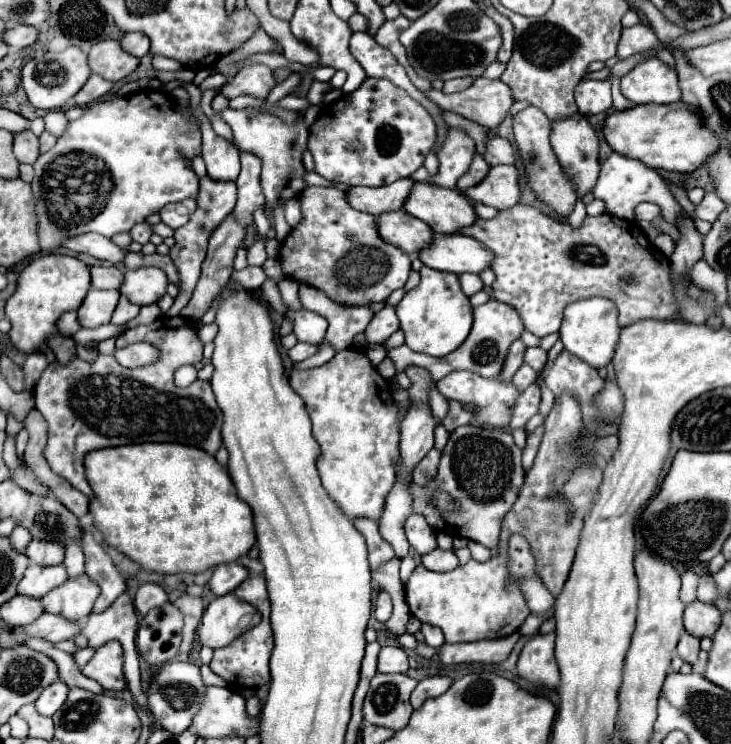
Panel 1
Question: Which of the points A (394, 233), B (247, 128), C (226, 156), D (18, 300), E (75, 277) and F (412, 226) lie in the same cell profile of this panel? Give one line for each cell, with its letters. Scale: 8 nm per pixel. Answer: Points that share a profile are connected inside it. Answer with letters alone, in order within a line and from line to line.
A F
B
C
D E

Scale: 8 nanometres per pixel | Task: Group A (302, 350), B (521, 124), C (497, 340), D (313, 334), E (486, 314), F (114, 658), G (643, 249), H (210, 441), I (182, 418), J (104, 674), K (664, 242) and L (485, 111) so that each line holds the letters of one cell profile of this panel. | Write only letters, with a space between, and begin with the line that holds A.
A
B
C E
D
F J
G
H I
K
L

